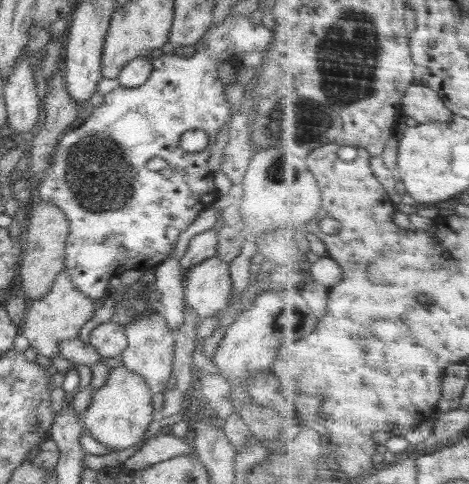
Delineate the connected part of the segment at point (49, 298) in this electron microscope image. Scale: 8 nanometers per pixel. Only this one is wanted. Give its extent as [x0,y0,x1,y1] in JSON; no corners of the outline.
[19,268,98,362]

